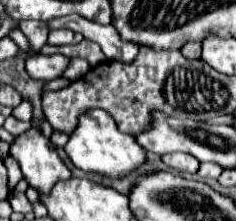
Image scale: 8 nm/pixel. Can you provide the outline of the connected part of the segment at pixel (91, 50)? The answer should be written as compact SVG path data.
M83 39L83 41L77 43L77 45L65 45L65 47L61 47L61 55L81 57L81 59L85 59L91 67L97 67L97 65L105 63L105 55L103 55L101 47L99 47L97 43L87 41L87 39Z

